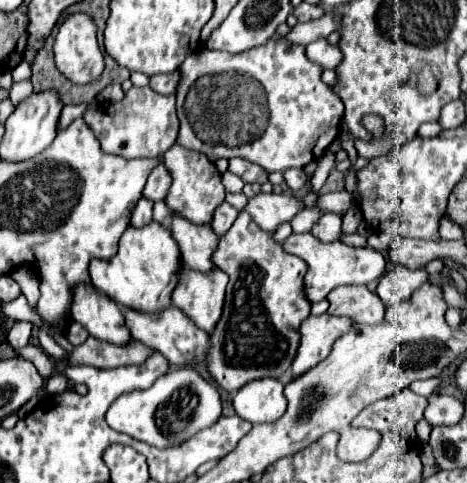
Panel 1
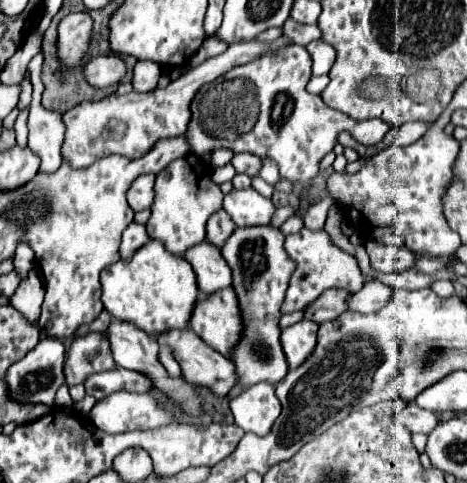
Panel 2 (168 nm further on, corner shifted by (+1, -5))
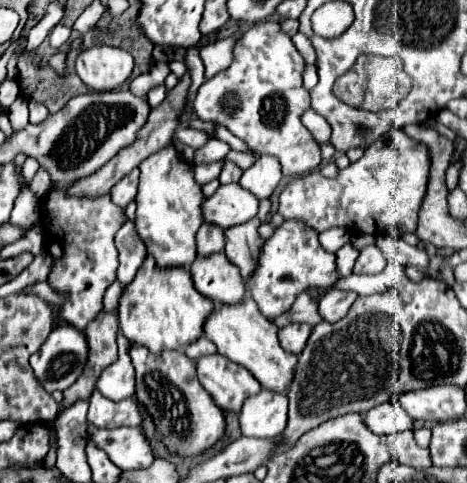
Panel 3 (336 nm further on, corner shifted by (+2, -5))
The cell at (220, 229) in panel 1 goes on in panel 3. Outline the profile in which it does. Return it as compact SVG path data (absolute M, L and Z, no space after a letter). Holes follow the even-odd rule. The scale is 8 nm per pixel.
M204 223L196 235L198 255L210 255L224 249L224 229L212 223Z

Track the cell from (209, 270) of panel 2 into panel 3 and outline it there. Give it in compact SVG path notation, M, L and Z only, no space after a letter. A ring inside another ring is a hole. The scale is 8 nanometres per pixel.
M224 253L196 257L190 265L194 287L216 303L238 303L246 295L246 287L238 269Z

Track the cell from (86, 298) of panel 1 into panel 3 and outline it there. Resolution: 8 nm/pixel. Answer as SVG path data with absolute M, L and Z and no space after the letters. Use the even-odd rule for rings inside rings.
M130 345L128 355L136 369L136 399L146 405L148 413L154 417L168 451L184 457L198 455L222 437L224 413L206 389L200 387L194 359L188 359L182 351L150 353L142 345Z

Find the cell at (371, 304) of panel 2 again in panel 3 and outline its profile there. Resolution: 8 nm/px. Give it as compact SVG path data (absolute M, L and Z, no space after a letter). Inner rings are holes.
M330 289L328 293L326 293L326 297L322 297L320 299L320 315L326 319L326 321L330 321L330 323L334 323L334 321L338 321L338 319L342 319L346 313L348 313L348 309L352 307L352 303L358 299L358 295L354 293L354 291L340 291L340 289Z

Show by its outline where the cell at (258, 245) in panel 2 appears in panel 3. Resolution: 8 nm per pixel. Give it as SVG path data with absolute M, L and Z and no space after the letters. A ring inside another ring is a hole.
M254 217L242 225L226 229L226 257L240 269L242 279L248 287L248 279L258 269L258 257L262 253L264 239L258 235L260 219Z

